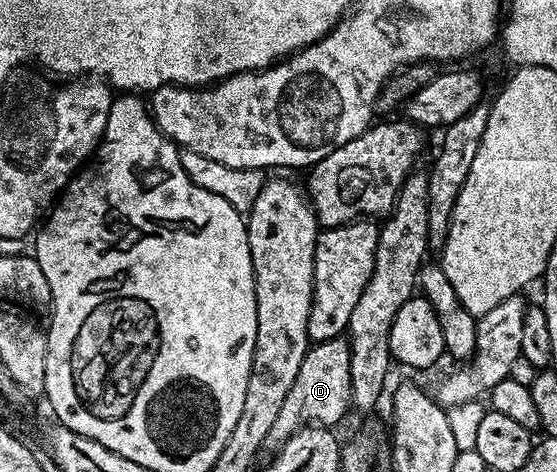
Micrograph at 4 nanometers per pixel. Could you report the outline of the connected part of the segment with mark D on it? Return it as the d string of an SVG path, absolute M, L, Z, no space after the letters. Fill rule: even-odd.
M340 336L311 344L304 355L304 363L300 363L300 375L296 375L296 383L292 383L292 391L288 391L288 399L284 399L284 407L280 407L276 423L272 423L272 431L268 431L266 445L282 446L297 429L307 423L334 427L346 412L351 412L351 391L349 340Z

